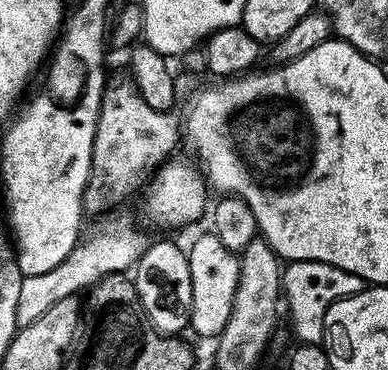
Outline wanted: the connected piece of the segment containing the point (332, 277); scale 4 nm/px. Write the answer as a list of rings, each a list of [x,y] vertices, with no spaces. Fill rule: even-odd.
[[[295,260],[285,265],[281,273],[281,291],[285,293],[284,308],[290,311],[294,332],[304,344],[321,345],[324,334],[324,314],[338,300],[361,292],[364,281],[331,264],[315,260]]]

